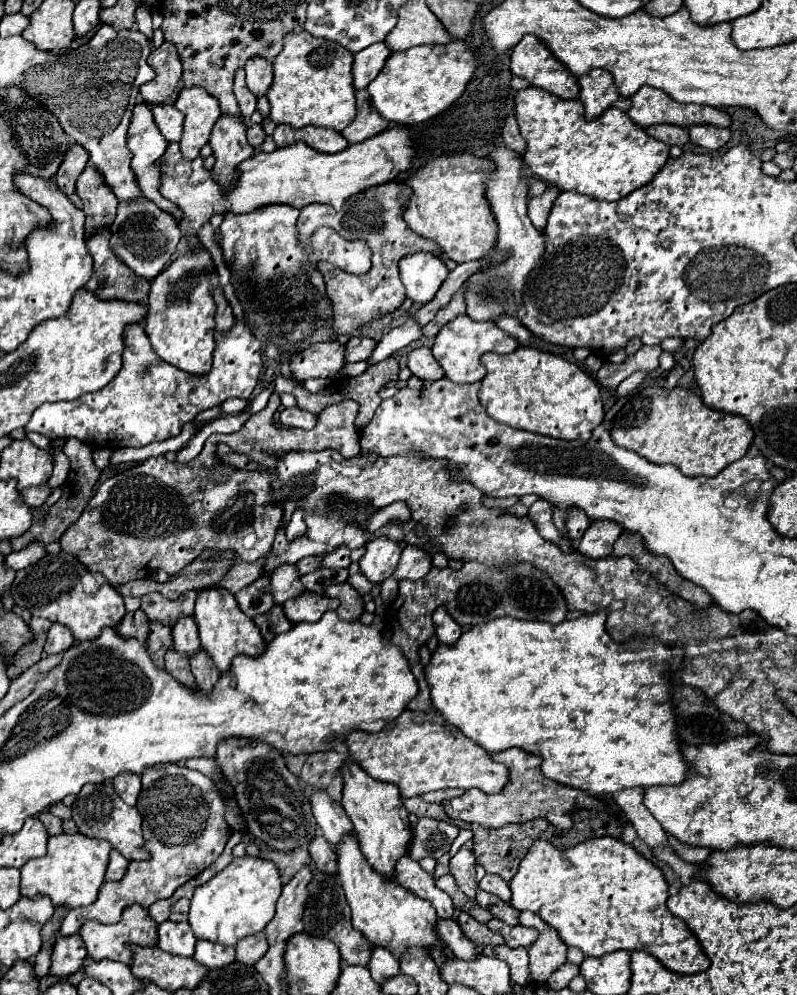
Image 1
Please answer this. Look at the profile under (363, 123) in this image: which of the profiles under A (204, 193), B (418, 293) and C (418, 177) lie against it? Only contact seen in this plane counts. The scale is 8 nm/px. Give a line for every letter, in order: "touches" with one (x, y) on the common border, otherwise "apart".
A: touches (371, 137)
B: apart
C: apart

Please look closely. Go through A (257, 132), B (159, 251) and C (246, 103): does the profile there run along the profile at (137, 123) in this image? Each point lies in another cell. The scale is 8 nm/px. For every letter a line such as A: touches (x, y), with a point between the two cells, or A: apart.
A: apart
B: touches (160, 208)
C: apart

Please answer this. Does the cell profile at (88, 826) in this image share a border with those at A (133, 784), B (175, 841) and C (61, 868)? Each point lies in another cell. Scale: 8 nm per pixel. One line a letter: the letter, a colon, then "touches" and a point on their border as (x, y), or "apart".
A: touches (120, 796)
B: touches (143, 839)
C: touches (96, 837)

